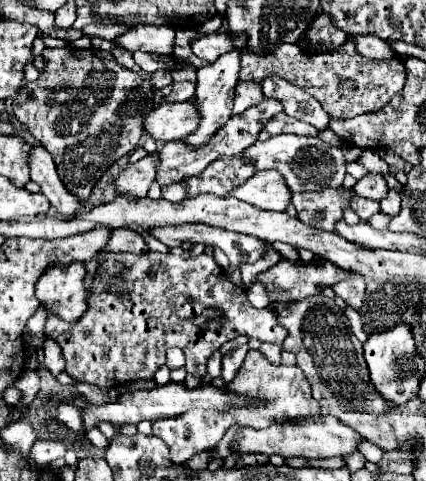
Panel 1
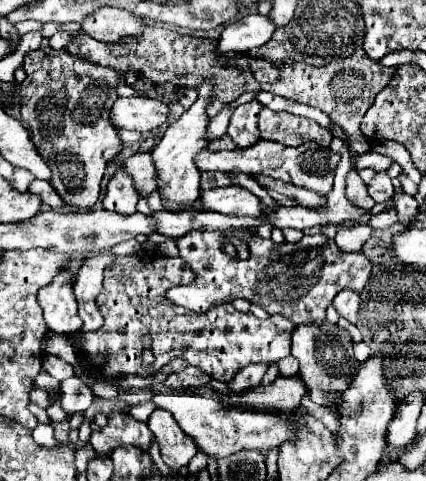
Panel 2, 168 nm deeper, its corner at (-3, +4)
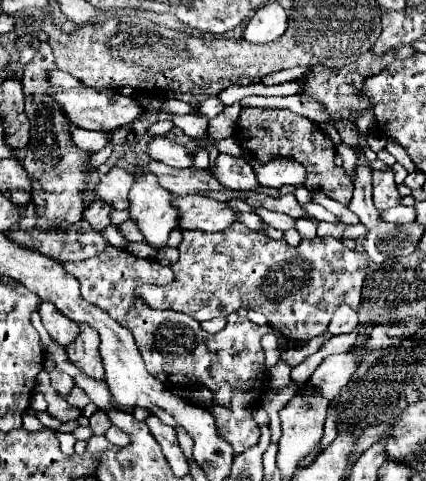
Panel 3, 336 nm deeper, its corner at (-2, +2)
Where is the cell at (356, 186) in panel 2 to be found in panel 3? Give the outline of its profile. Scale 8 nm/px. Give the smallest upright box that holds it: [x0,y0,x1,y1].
[237,107,353,205]

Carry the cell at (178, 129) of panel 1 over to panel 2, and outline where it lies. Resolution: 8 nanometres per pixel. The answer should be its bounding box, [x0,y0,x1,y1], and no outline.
[110,97,172,133]

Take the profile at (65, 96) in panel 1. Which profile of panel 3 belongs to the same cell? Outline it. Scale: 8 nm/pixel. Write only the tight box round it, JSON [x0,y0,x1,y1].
[21,43,91,231]

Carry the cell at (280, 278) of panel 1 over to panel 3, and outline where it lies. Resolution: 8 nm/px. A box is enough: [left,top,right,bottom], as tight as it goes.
[135,223,369,341]

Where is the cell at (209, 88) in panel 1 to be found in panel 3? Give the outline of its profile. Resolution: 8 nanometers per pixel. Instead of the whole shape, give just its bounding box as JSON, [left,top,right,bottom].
[129,173,177,251]

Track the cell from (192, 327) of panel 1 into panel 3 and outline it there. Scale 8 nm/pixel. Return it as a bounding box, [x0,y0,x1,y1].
[65,245,271,455]

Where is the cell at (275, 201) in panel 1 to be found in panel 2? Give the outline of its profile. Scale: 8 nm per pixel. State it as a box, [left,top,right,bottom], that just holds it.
[200,185,262,217]

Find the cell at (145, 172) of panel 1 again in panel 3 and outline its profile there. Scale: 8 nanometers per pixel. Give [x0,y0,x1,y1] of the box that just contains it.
[81,201,111,231]

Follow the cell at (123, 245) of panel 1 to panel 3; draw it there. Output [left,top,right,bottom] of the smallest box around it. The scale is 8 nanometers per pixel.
[67,325,105,381]

